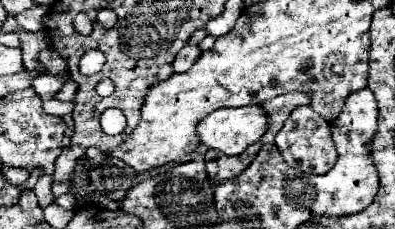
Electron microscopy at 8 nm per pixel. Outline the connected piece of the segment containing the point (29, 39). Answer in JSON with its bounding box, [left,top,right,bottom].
[16,31,50,71]

